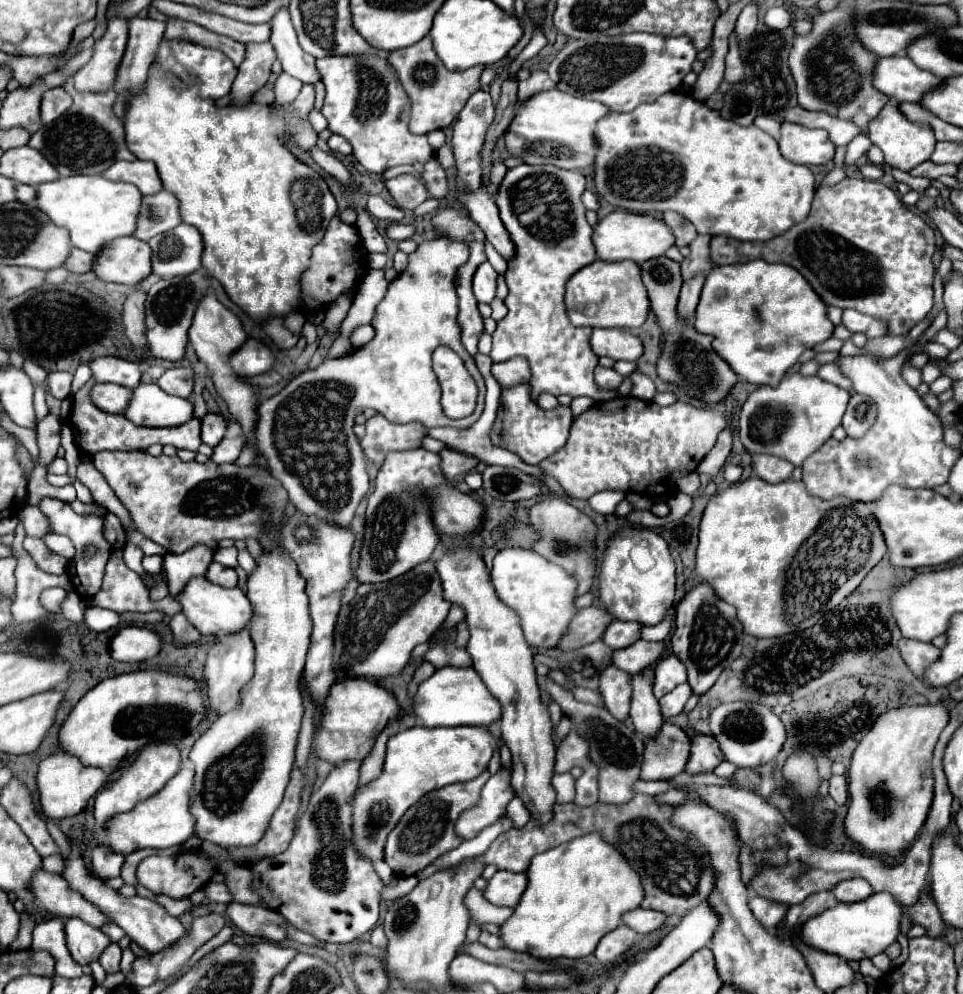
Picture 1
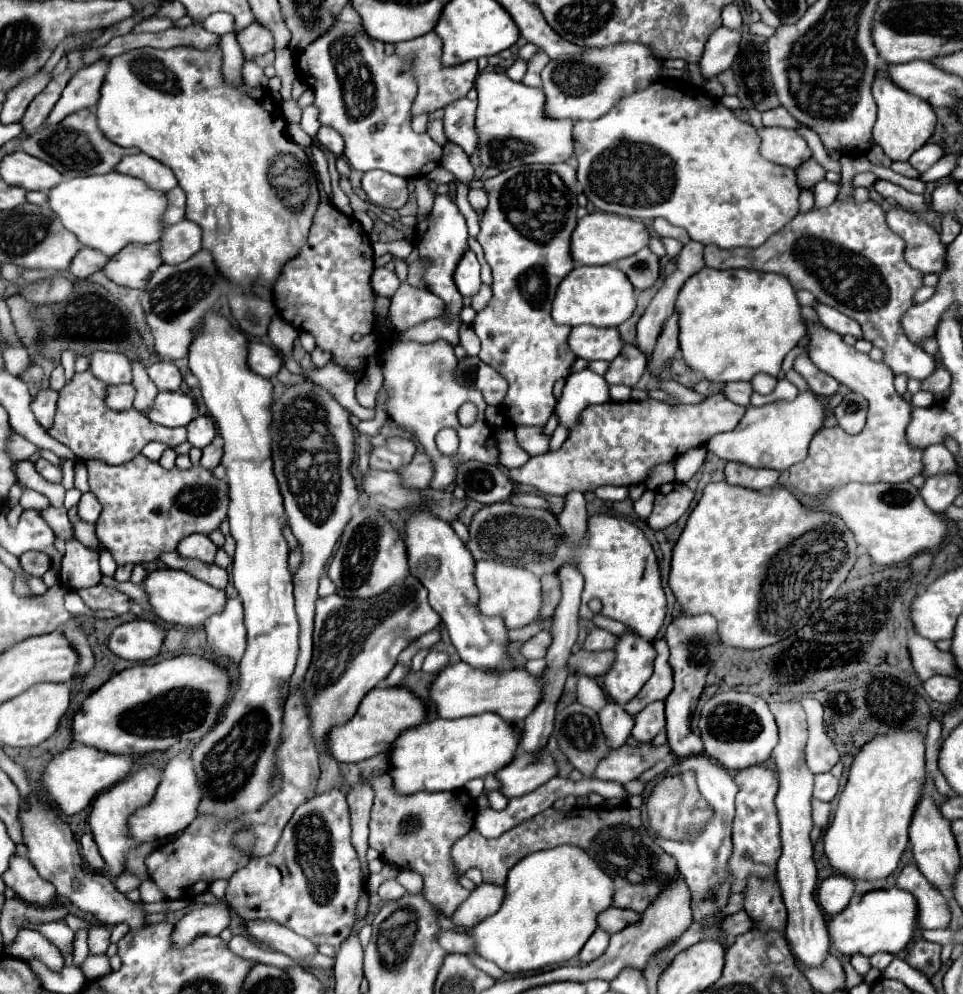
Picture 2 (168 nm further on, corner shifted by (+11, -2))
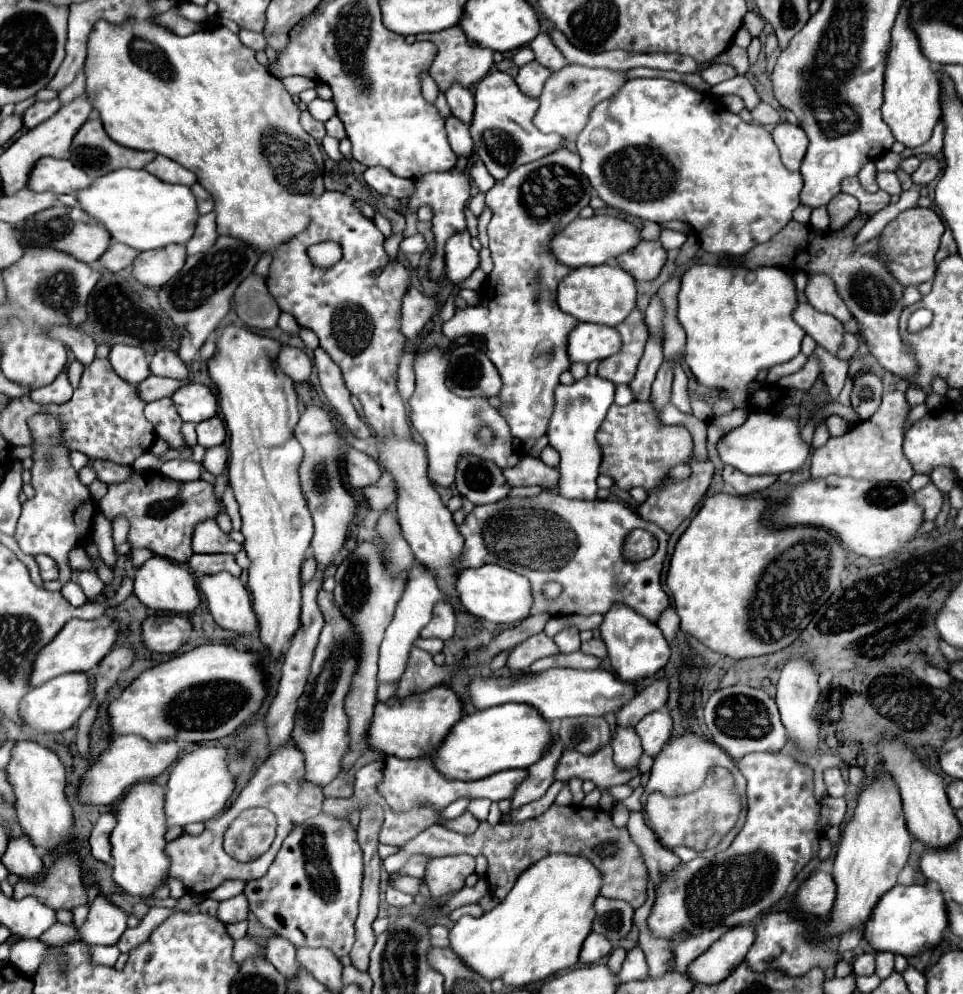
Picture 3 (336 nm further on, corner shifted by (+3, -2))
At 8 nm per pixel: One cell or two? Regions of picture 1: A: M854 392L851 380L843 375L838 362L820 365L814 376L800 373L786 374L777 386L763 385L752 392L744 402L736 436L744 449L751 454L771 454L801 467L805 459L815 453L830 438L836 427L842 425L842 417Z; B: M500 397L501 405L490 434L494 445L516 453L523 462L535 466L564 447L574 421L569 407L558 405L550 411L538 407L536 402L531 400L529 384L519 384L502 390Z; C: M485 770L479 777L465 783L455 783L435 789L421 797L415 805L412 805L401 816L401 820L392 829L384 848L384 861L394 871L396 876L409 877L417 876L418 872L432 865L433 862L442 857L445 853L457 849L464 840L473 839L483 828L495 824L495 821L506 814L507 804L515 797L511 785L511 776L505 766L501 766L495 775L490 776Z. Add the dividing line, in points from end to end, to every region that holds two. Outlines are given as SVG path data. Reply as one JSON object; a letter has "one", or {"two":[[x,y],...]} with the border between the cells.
{"A":{"two":[[816,375],[845,388],[851,393]]},"B":"one","C":{"two":[[490,776],[481,787],[478,802],[464,810],[456,819],[454,830],[463,840]]}}

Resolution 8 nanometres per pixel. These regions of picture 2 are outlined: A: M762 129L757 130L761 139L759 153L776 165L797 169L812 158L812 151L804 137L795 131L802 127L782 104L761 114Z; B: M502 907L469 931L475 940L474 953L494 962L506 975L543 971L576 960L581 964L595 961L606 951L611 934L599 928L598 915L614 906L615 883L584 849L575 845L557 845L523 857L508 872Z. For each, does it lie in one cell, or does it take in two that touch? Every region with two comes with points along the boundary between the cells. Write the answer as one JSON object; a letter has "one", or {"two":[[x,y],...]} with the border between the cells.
{"A":{"two":[[763,126],[783,126],[794,130]]},"B":{"two":[[598,927],[585,941],[576,959]]}}

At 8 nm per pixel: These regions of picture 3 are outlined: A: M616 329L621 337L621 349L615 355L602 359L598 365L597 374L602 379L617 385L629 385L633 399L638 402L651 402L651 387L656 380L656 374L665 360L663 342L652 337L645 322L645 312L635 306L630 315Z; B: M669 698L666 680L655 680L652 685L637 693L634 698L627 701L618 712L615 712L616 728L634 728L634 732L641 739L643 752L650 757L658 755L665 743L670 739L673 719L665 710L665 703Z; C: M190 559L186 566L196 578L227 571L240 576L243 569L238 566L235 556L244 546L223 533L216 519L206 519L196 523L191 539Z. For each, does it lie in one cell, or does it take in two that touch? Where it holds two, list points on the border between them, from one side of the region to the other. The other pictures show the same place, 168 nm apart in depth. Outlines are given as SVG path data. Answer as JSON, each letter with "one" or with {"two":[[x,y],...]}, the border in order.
{"A":{"two":[[650,335],[647,338],[644,350],[637,364],[636,372],[629,384]]},"B":{"two":[[663,709],[661,708],[646,714],[632,727]]},"C":{"two":[[192,553],[230,552],[235,555]]}}

